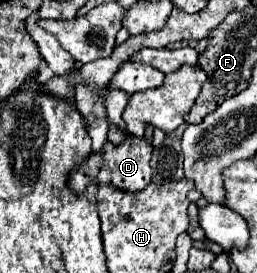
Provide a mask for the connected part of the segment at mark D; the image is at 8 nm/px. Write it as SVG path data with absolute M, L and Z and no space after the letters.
M147 126L143 138L129 136L119 146L107 142L101 152L91 152L89 158L79 166L75 166L73 172L69 174L69 188L73 188L73 192L83 192L91 182L95 182L95 184L113 184L115 188L123 188L123 190L143 190L152 178L149 160L153 152L151 143L153 129Z

